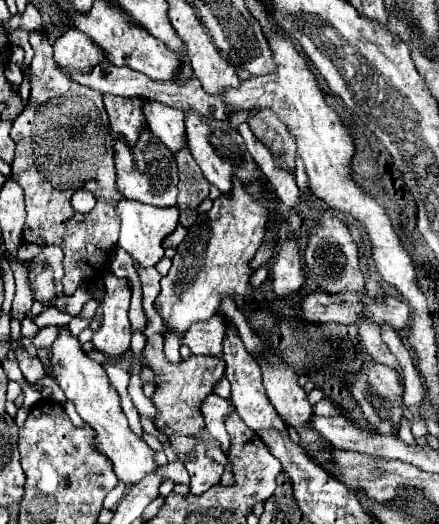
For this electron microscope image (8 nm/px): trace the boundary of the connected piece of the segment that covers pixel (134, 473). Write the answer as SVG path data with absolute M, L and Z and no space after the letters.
M63 326L59 338L53 342L51 352L53 352L51 362L53 362L53 372L57 376L57 384L63 388L67 400L71 400L75 404L83 422L87 422L95 430L93 448L113 464L113 472L117 474L117 478L121 482L125 482L127 486L135 486L145 476L153 474L157 470L153 450L137 434L131 432L127 418L119 406L119 394L109 384L109 378L107 378L103 366L97 364L95 360L91 360L89 356L85 356L81 344L77 342L75 336L71 336L69 328L65 328L65 326Z

